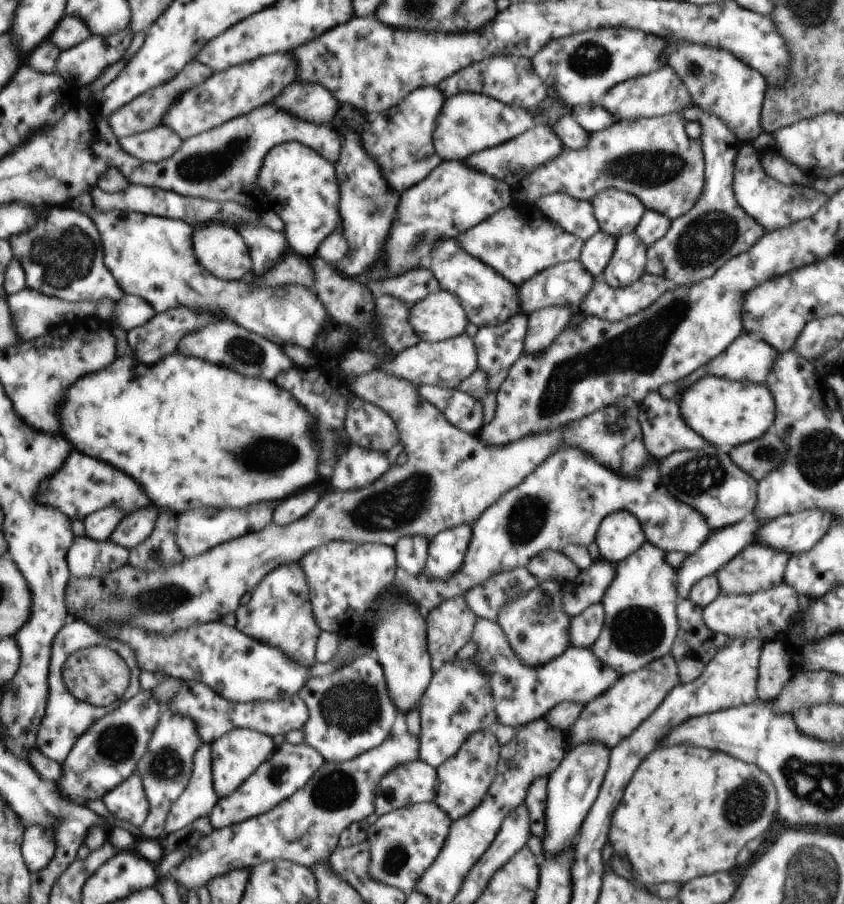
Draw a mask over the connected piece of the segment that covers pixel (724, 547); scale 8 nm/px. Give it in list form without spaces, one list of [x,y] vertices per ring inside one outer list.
[[[753,513],[746,515],[742,520],[736,524],[724,527],[723,529],[712,531],[705,539],[704,544],[700,546],[695,553],[687,555],[683,563],[677,568],[677,580],[675,588],[679,594],[680,600],[686,599],[689,595],[690,589],[695,582],[701,578],[714,575],[715,572],[730,562],[743,548],[749,544],[756,542],[755,532],[764,521],[757,519]]]

